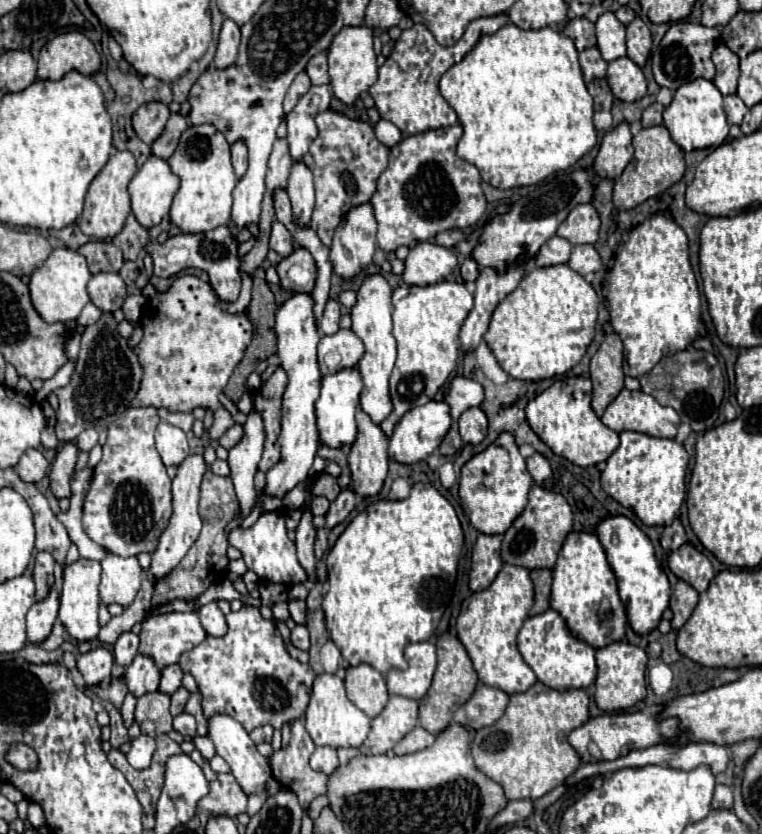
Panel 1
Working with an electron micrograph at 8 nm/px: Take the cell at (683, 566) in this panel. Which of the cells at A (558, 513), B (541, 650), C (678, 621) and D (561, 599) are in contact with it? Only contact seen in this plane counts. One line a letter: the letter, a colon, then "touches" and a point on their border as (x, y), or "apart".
A: apart
B: apart
C: touches (689, 584)
D: apart

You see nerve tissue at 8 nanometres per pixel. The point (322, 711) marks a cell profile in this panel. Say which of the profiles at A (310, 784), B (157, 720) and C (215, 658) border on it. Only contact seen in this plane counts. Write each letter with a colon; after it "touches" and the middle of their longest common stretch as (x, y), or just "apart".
A: touches (309, 733)
B: apart
C: touches (309, 696)

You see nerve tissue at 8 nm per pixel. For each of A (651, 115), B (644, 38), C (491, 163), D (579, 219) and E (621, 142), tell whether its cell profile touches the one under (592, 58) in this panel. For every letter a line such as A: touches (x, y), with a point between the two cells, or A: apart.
A: apart
B: apart
C: touches (581, 68)
D: apart
E: apart

